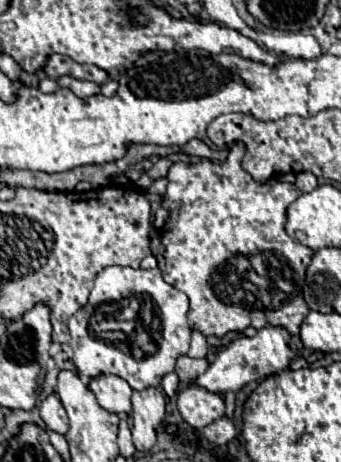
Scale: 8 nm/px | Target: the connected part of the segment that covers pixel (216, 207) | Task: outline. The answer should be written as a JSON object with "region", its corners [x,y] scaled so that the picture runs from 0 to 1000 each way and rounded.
{"region":[[[686,305],[680,318],[674,318],[674,331],[663,340],[657,353],[622,353],[610,344],[587,348],[587,353],[540,353],[540,348],[522,348],[499,361],[493,370],[493,405],[487,405],[487,422],[475,431],[475,444],[493,452],[493,474],[475,491],[475,504],[469,504],[469,548],[481,552],[487,561],[487,582],[481,582],[481,608],[499,613],[504,621],[528,626],[534,634],[551,639],[557,647],[557,673],[551,673],[551,703],[557,712],[569,716],[587,716],[598,729],[610,725],[633,725],[633,729],[651,729],[663,725],[669,716],[716,716],[721,708],[751,708],[751,712],[768,712],[768,708],[804,708],[804,703],[821,703],[821,708],[839,708],[856,725],[856,751],[886,760],[886,738],[874,729],[874,703],[886,699],[886,690],[903,682],[903,660],[886,643],[886,617],[891,617],[891,595],[897,595],[897,578],[915,561],[915,539],[868,526],[862,517],[850,517],[839,509],[839,496],[833,496],[833,478],[839,478],[839,448],[880,422],[880,413],[868,409],[862,396],[833,396],[833,392],[809,392],[809,396],[751,396],[733,374],[721,374],[704,357],[710,348],[710,335],[716,335],[716,310],[710,305]]]}

